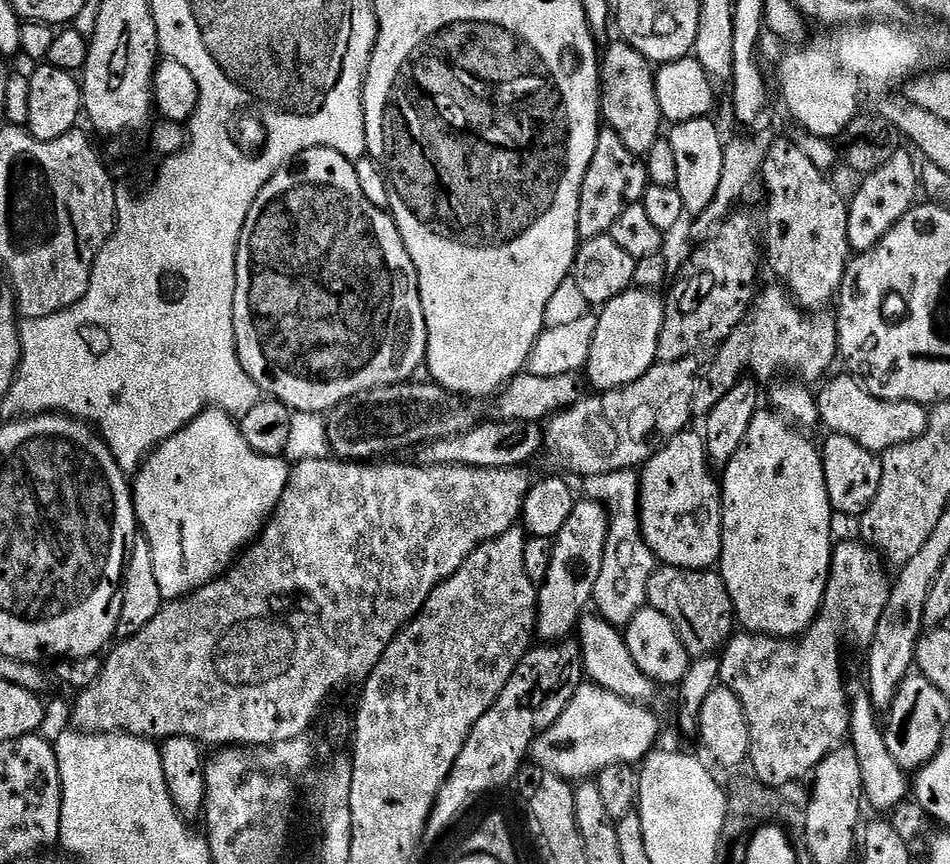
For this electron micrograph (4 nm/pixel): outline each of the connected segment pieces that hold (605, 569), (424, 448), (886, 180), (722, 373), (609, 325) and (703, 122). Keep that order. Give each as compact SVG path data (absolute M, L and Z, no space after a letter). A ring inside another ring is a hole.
M623 468L606 474L587 477L583 481L583 495L597 500L608 512L606 550L602 554L602 570L594 582L592 604L595 611L615 628L625 629L628 623L648 604L650 578L658 561L644 541L640 529L640 477L633 469Z
M485 419L468 432L457 436L447 436L441 440L431 440L428 444L419 445L414 452L415 463L422 468L437 468L443 464L457 464L458 466L470 466L471 468L519 468L527 465L527 460L532 460L536 455L545 451L545 429L534 420L496 420Z
M906 148L899 150L885 166L867 173L854 198L849 201L847 240L849 247L857 253L866 252L915 207L920 194L920 170L914 162L915 155Z
M775 286L757 295L750 318L744 319L734 331L715 349L712 365L703 369L697 379L692 410L696 414L707 414L734 390L739 380L751 374L757 381L775 381L780 368L793 372L793 377L804 382L823 381L829 375L828 367L837 363L835 319L823 320L823 315L809 314L792 299L787 288ZM825 375L825 376L824 376ZM824 376L824 377L823 377Z
M629 290L614 298L599 309L597 315L597 333L594 334L593 345L590 347L589 360L586 367L588 380L593 384L593 389L600 392L609 392L615 388L624 388L630 382L642 378L652 365L657 363L656 351L658 350L658 334L662 334L664 321L665 301L659 300L656 292L643 290Z
M701 118L671 125L667 140L674 146L674 158L678 161L678 182L676 189L682 194L682 206L689 217L702 215L706 206L714 202L714 194L718 194L718 182L722 179L724 162L725 137L720 137L712 118Z

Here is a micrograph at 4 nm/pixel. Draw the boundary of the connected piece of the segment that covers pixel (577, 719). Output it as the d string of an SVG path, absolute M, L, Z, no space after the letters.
M585 682L570 698L562 718L532 744L531 759L539 767L556 772L569 782L584 782L606 766L639 765L657 747L660 724L651 707L622 698L602 686Z

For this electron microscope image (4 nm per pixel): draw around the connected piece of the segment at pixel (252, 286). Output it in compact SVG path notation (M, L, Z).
M311 148L291 160L282 170L278 170L274 174L274 178L270 178L270 182L266 182L266 186L258 194L258 198L254 202L254 206L250 210L250 214L246 218L246 226L240 235L240 245L236 251L236 293L234 294L234 334L236 335L236 349L238 350L238 358L242 362L242 366L246 370L246 374L250 374L250 378L260 387L261 393L267 394L273 400L281 400L287 408L291 408L293 412L319 412L327 414L336 408L343 400L348 400L351 396L356 396L360 392L369 392L371 388L381 388L387 384L402 384L413 379L412 376L416 371L421 371L422 365L425 363L428 354L428 331L426 330L426 318L422 314L422 298L420 297L420 283L418 282L418 274L414 262L410 258L410 254L406 250L406 246L402 242L402 234L398 230L395 220L385 209L374 206L374 202L370 202L370 198L366 198L366 194L362 194L362 186L358 183L358 174L356 173L356 165L351 160L347 160L342 154L338 154L329 148Z

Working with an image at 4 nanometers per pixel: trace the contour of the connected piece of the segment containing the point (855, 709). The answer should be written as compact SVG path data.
M849 679L847 686L852 705L848 736L850 737L851 748L858 754L858 766L862 766L864 795L867 803L872 803L880 811L877 813L888 814L899 803L909 799L910 776L905 769L898 766L898 762L894 762L894 758L886 746L882 720L877 713L876 707L872 705L872 698L868 693L865 681L863 679Z

